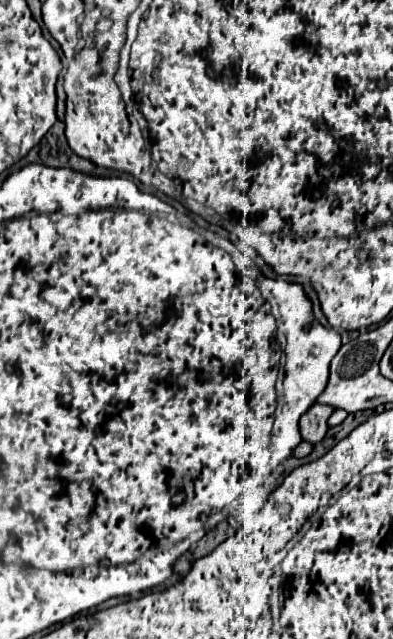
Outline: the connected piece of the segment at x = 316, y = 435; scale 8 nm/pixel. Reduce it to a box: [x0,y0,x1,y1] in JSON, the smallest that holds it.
[300,405,332,445]

